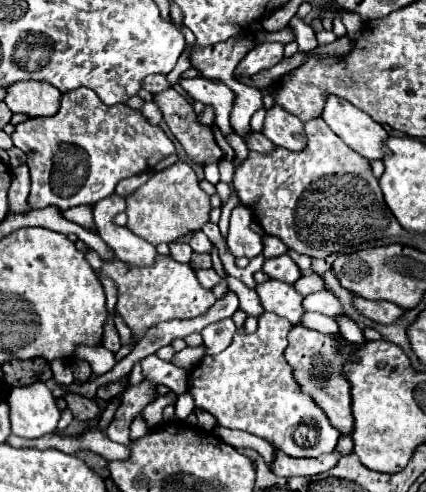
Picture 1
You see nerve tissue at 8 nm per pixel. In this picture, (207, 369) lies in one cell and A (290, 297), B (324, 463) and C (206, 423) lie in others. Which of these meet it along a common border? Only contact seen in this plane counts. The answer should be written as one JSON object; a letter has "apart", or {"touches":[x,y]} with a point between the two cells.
{"A":{"touches":[280,316]},"B":{"touches":[302,457]},"C":{"touches":[209,413]}}

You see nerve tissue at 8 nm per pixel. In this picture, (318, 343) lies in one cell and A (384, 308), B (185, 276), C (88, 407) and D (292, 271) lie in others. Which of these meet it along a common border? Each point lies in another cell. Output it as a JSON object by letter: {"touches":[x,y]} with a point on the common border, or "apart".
{"A":"apart","B":"apart","C":"apart","D":"apart"}

